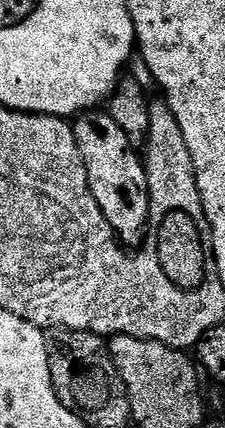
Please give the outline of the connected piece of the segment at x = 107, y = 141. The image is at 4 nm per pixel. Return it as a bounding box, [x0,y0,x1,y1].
[73,110,151,245]

